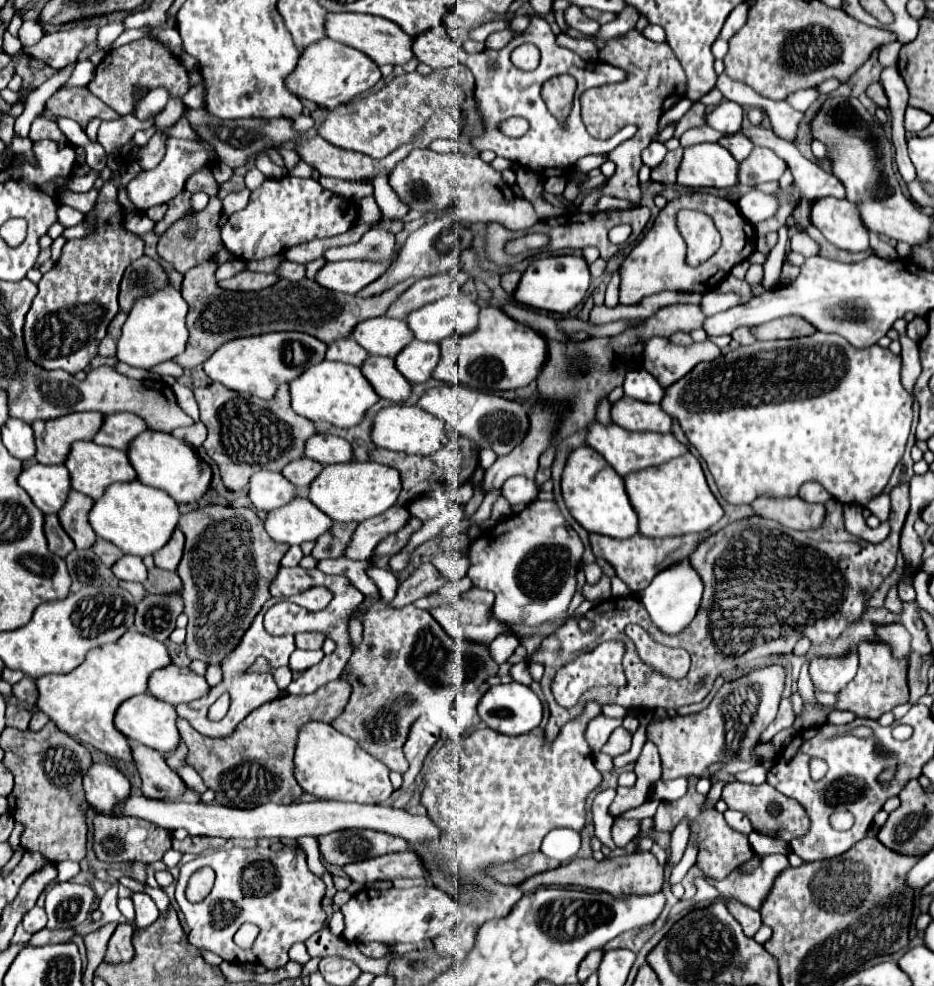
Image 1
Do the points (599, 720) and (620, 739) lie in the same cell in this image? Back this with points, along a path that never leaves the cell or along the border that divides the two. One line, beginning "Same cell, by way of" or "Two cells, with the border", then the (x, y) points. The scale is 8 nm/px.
Two cells, with the border (601, 752), (602, 747), (610, 738), (610, 735), (612, 735), (612, 733), (618, 727), (622, 726)

